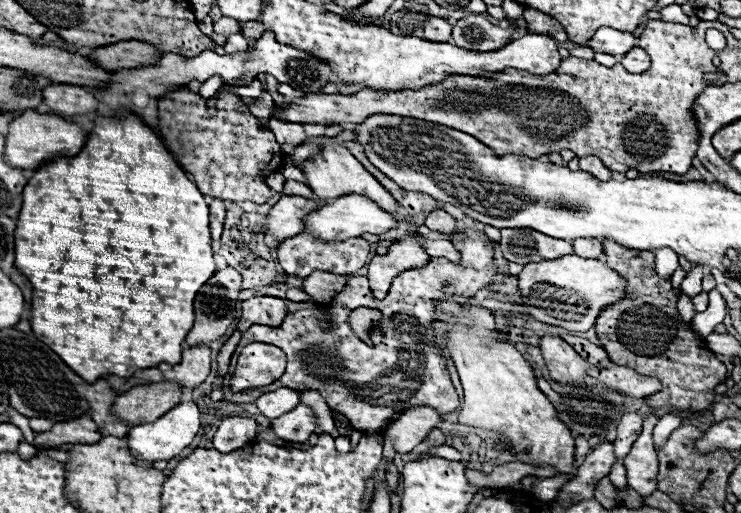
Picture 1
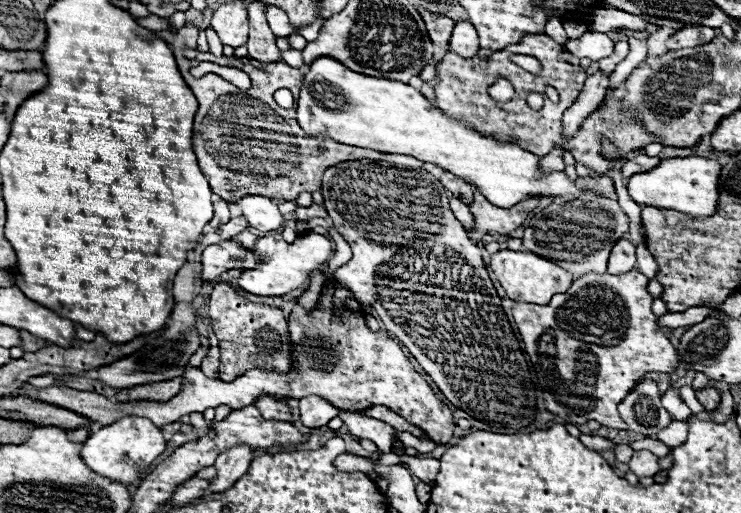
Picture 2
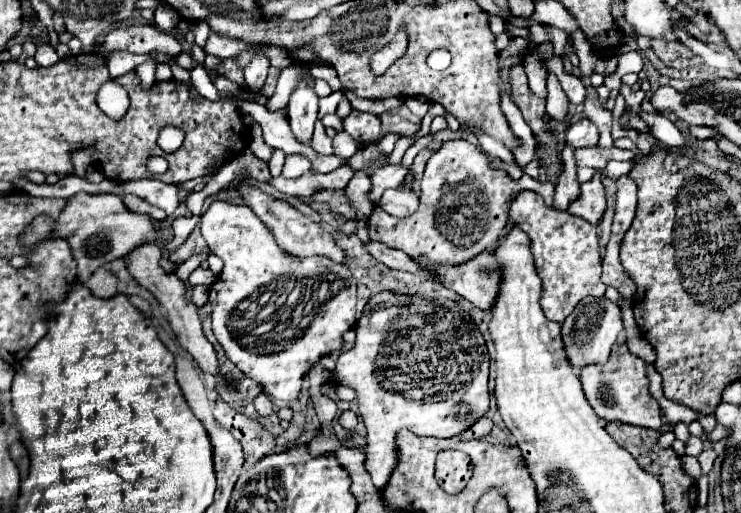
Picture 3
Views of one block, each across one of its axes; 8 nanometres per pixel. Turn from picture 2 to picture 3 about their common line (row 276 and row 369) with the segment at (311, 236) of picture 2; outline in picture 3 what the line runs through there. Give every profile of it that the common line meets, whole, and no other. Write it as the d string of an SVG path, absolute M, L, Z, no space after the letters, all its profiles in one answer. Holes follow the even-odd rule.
M214 202L200 218L200 230L210 250L224 260L224 270L208 288L212 304L212 332L226 356L258 386L275 399L290 401L300 392L302 378L320 356L344 344L342 334L356 324L356 278L348 266L340 266L324 256L298 258L284 252L272 232L248 206L232 206ZM270 342L292 342L278 354L254 354L254 350L270 350Z

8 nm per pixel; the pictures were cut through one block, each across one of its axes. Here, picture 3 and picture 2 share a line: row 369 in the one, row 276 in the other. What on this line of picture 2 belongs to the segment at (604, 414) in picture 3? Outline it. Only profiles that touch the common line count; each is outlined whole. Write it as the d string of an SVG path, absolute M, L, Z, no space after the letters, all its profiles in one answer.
M638 270L626 274L588 274L572 282L570 290L552 296L550 304L516 304L512 308L514 322L522 334L526 354L534 366L540 388L544 390L544 404L554 414L570 424L584 424L596 420L602 426L626 430L616 408L632 384L648 372L672 372L678 366L676 348L660 332L656 316L652 314L652 296L648 294L648 278Z

